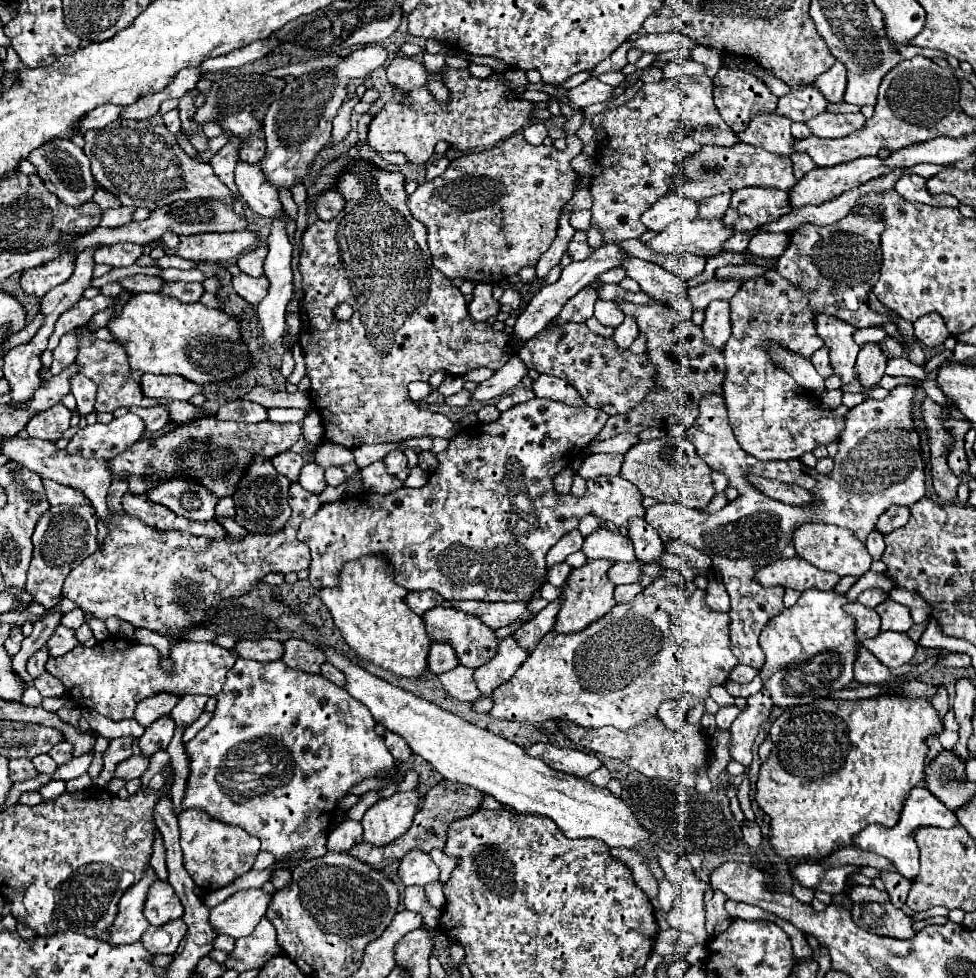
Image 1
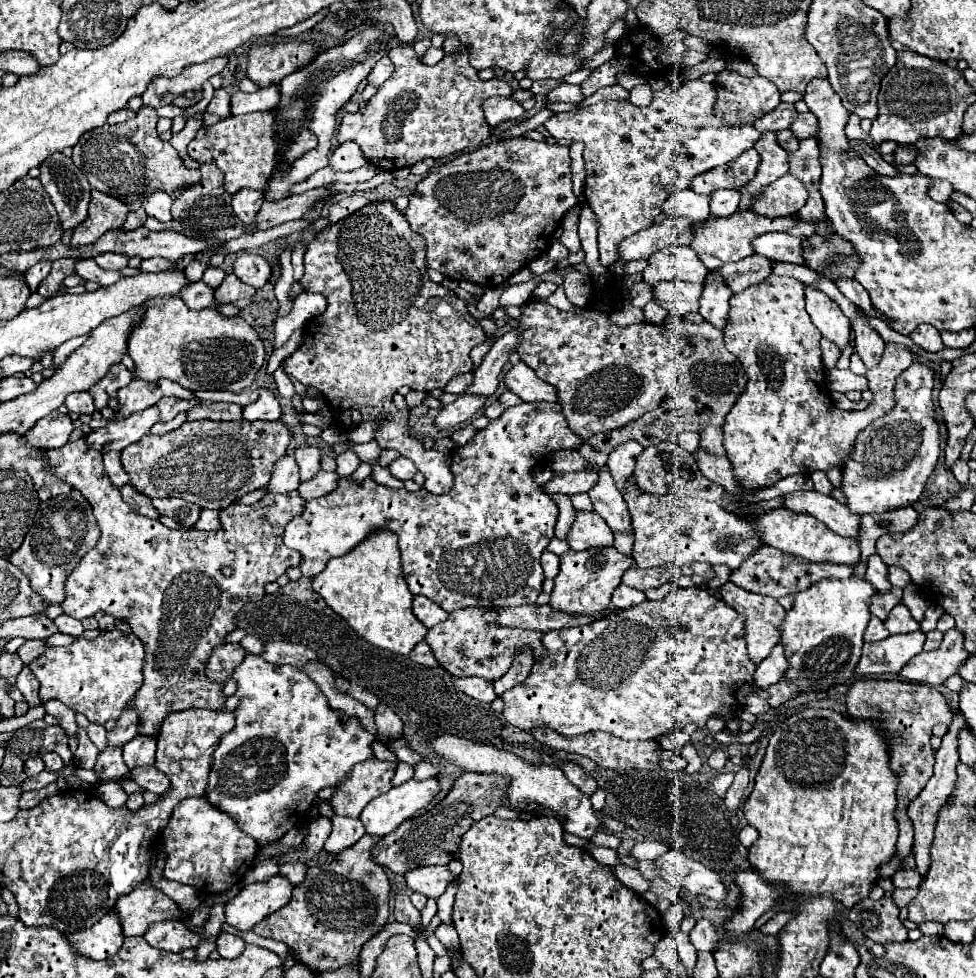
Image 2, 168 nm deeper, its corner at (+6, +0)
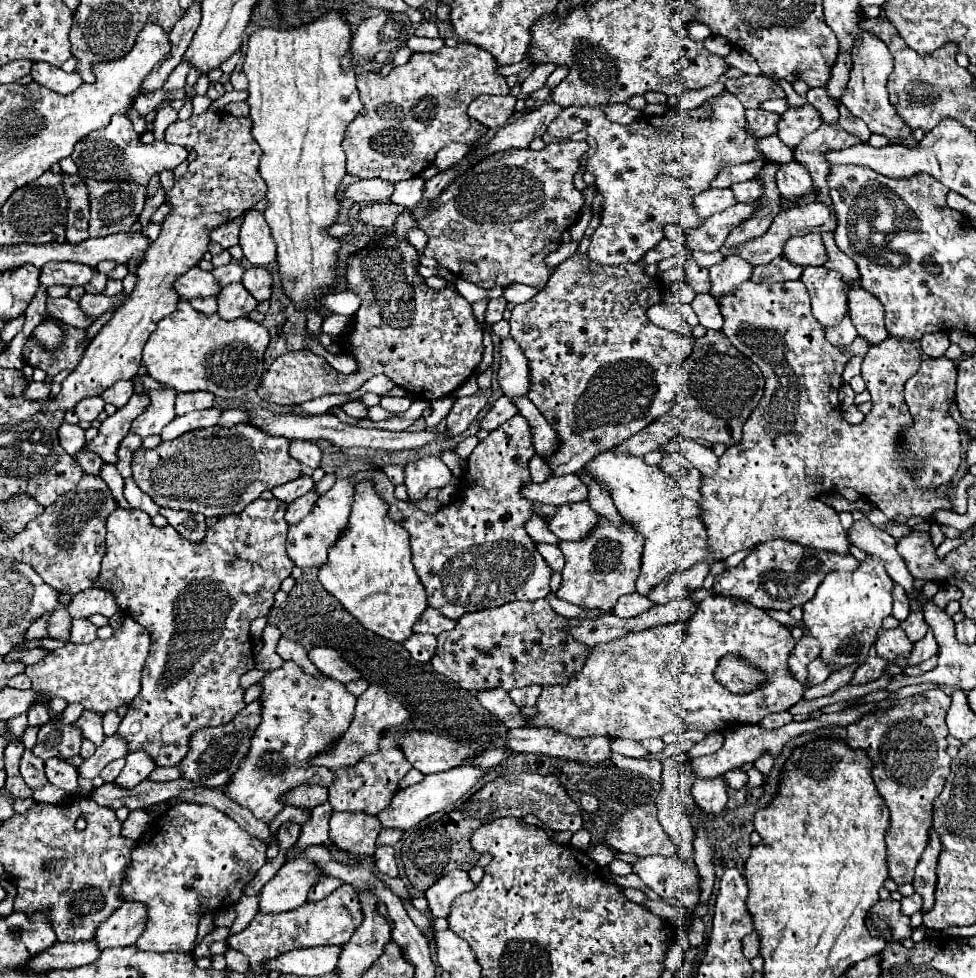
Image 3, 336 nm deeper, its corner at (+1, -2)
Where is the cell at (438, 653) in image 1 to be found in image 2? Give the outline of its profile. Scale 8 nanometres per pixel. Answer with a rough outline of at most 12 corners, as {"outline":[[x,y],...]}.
{"outline":[[426,640],[418,642],[410,660],[438,666]]}

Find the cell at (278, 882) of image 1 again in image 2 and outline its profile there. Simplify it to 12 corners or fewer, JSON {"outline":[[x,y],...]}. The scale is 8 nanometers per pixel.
{"outline":[[280,864],[280,874],[294,886],[304,882],[306,864]]}

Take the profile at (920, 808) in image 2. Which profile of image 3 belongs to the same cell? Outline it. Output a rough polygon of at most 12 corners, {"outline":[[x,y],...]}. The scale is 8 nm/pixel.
{"outline":[[929,830],[929,844],[919,858],[915,892],[923,896],[923,912],[933,906],[937,880],[939,834]]}

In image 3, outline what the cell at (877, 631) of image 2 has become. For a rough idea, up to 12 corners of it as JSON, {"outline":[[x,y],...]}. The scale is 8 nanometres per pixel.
{"outline":[[901,628],[881,630],[875,642],[879,656],[907,656],[911,640]]}

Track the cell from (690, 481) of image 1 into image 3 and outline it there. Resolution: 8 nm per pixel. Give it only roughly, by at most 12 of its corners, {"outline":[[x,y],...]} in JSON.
{"outline":[[677,452],[663,454],[659,468],[687,498],[701,500],[701,472]]}

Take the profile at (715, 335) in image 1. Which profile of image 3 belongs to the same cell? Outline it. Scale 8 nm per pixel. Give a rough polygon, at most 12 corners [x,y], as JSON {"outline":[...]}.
{"outline":[[727,254],[709,268],[709,294],[721,302],[749,280],[753,266]]}

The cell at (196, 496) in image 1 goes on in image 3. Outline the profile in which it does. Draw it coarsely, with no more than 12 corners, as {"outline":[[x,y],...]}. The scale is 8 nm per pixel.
{"outline":[[185,510],[159,514],[189,542],[205,538],[205,518]]}

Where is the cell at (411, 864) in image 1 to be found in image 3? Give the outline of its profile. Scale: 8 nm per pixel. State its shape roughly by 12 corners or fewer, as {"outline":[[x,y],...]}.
{"outline":[[453,870],[425,892],[431,914],[447,918],[451,902],[473,888]]}

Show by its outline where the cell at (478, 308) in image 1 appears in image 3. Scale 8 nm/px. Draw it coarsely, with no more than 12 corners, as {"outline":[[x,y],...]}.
{"outline":[[489,300],[485,322],[491,326],[503,318],[507,300]]}

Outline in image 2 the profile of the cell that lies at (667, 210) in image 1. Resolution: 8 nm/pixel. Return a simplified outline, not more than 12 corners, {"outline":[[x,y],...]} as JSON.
{"outline":[[676,192],[664,204],[666,216],[702,222],[710,214],[710,196]]}

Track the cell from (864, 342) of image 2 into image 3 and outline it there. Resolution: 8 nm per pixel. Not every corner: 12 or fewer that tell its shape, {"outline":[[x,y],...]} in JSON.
{"outline":[[859,284],[849,288],[849,314],[871,346],[889,334],[883,306]]}

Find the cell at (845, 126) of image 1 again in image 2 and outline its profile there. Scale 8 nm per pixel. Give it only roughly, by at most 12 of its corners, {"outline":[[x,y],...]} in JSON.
{"outline":[[798,114],[790,130],[798,140],[816,134],[816,116]]}

